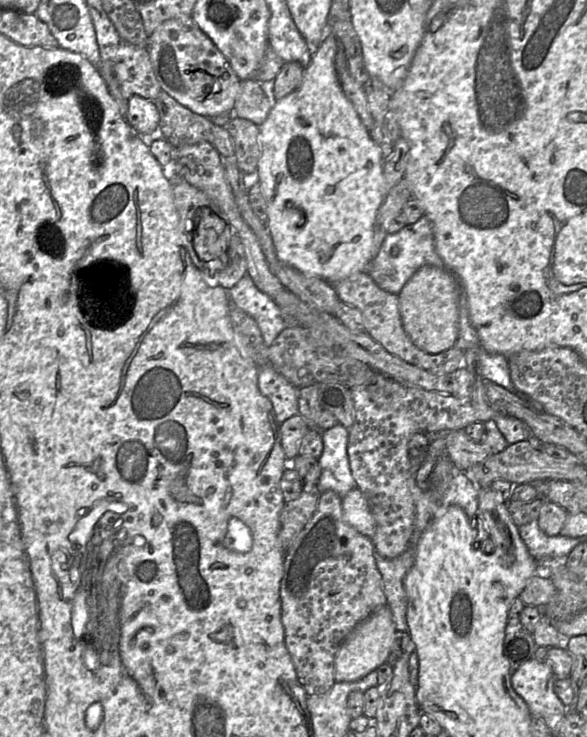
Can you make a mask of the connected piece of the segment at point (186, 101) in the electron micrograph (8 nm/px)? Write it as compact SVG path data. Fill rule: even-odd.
M191 16L162 22L148 38L146 47L162 90L191 111L208 118L234 115L241 80L228 59L199 28Z

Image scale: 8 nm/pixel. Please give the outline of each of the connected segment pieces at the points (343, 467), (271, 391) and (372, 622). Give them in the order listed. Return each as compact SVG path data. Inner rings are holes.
M340 424L321 432L323 452L318 458L321 475L318 490L336 492L341 498L357 487L347 453L349 429Z
M271 366L259 368L258 388L271 401L280 424L299 413L298 389Z
M385 604L359 623L346 637L335 657L335 681L356 681L387 663L397 632L390 608Z

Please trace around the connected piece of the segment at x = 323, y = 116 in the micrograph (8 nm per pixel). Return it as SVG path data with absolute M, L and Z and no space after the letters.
M326 24L322 30L321 42L312 49L310 64L304 69L303 77L296 89L283 98L275 101L266 120L260 127L260 157L256 172L259 184L267 204L268 226L272 235L278 259L301 271L307 276L322 278L330 284L335 284L354 274L367 272L372 262L374 246L374 222L378 210L386 196L386 181L383 174L384 159L381 150L372 141L369 132L362 124L351 102L344 95L335 69L335 56L338 50L338 40L332 27Z

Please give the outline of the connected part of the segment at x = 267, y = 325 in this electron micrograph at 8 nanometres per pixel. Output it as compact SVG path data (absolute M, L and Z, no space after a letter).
M249 274L228 290L229 298L258 324L265 345L270 346L277 336L289 328L276 303L260 291Z

